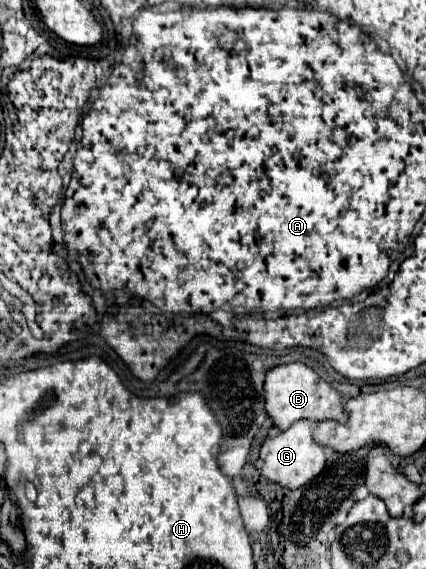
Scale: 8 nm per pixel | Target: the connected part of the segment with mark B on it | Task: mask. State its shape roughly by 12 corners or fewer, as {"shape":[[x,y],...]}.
{"shape":[[301,362],[269,370],[273,426],[347,420],[341,394]]}

